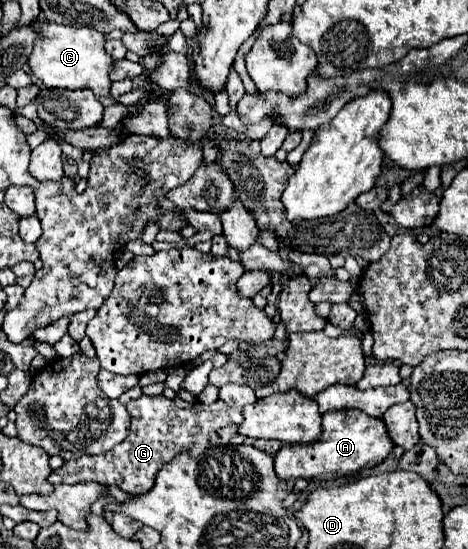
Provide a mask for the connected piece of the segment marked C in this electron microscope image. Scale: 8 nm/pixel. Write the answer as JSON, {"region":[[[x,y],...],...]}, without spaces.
{"region":[[[35,20],[31,24],[37,32],[39,38],[33,46],[33,52],[27,60],[31,72],[47,86],[47,88],[69,88],[69,90],[77,90],[77,88],[89,88],[93,90],[95,96],[107,96],[109,88],[111,88],[111,78],[109,78],[109,70],[111,70],[111,56],[105,52],[103,42],[105,36],[93,28],[77,28],[77,26],[65,26],[65,24],[55,24],[55,22],[45,22],[45,20]]]}

